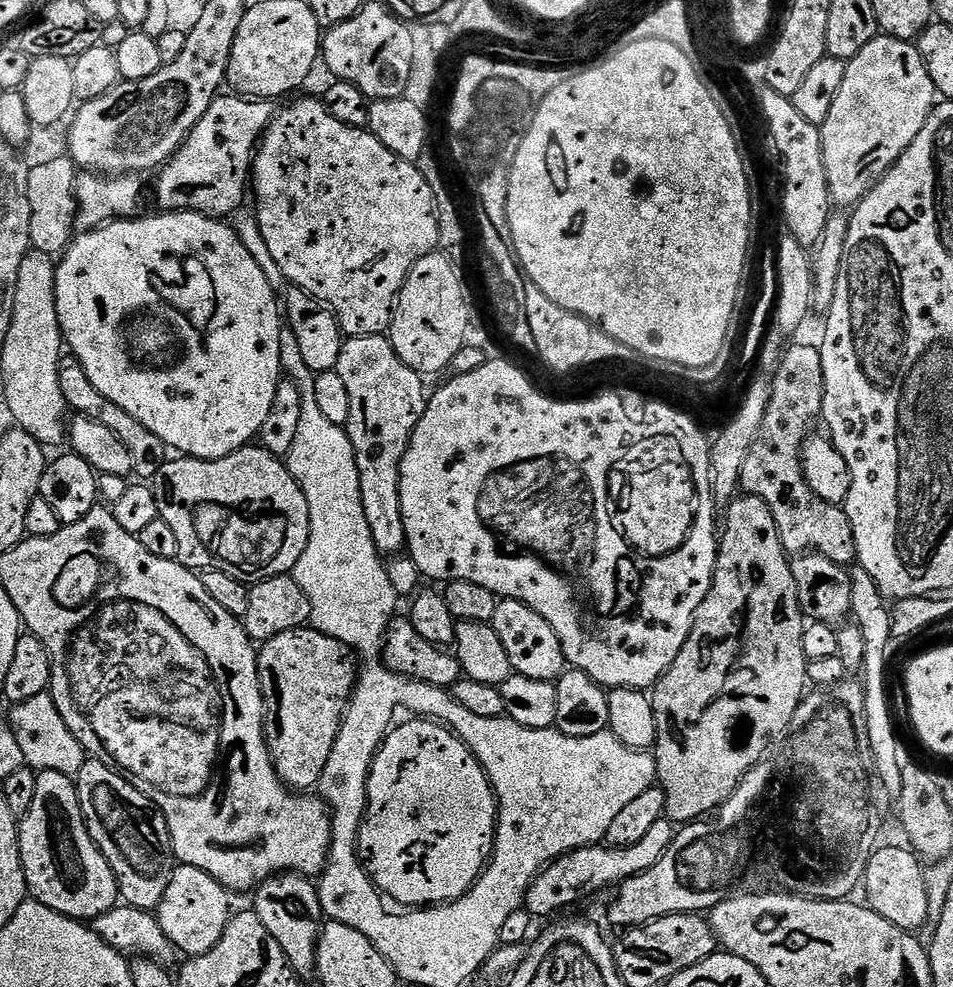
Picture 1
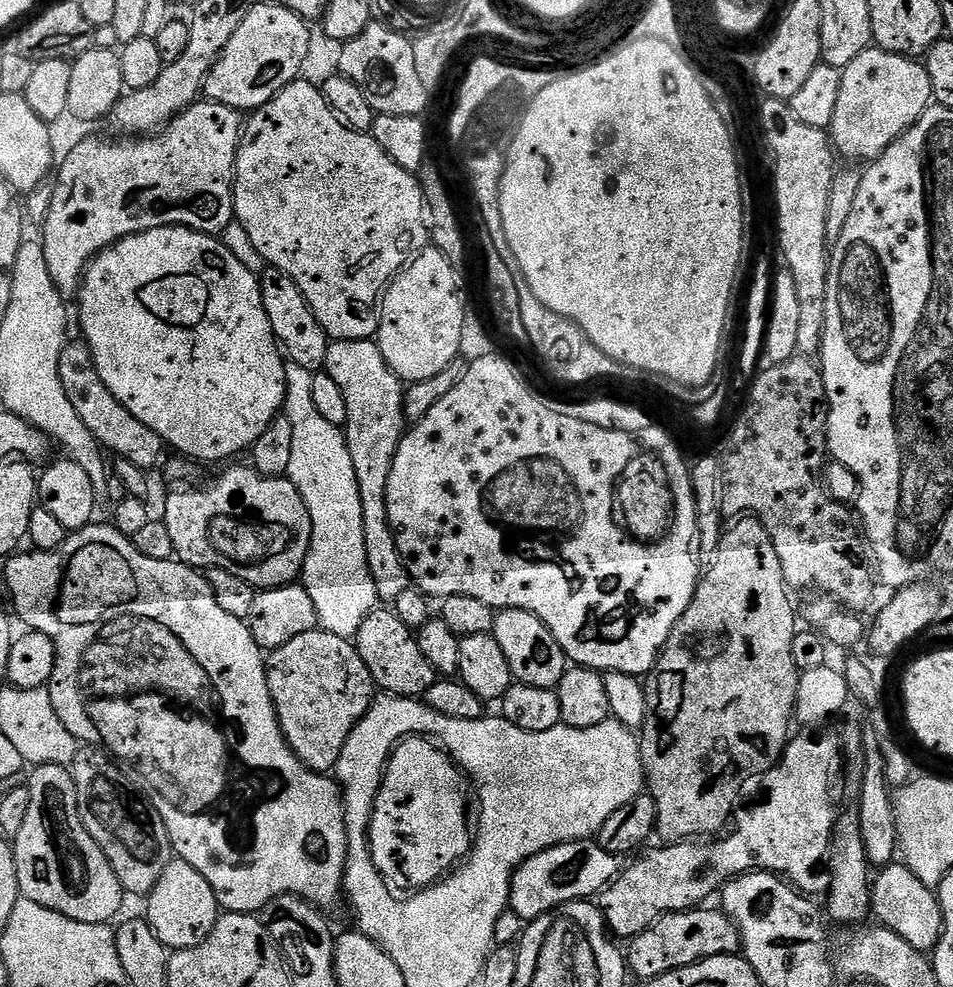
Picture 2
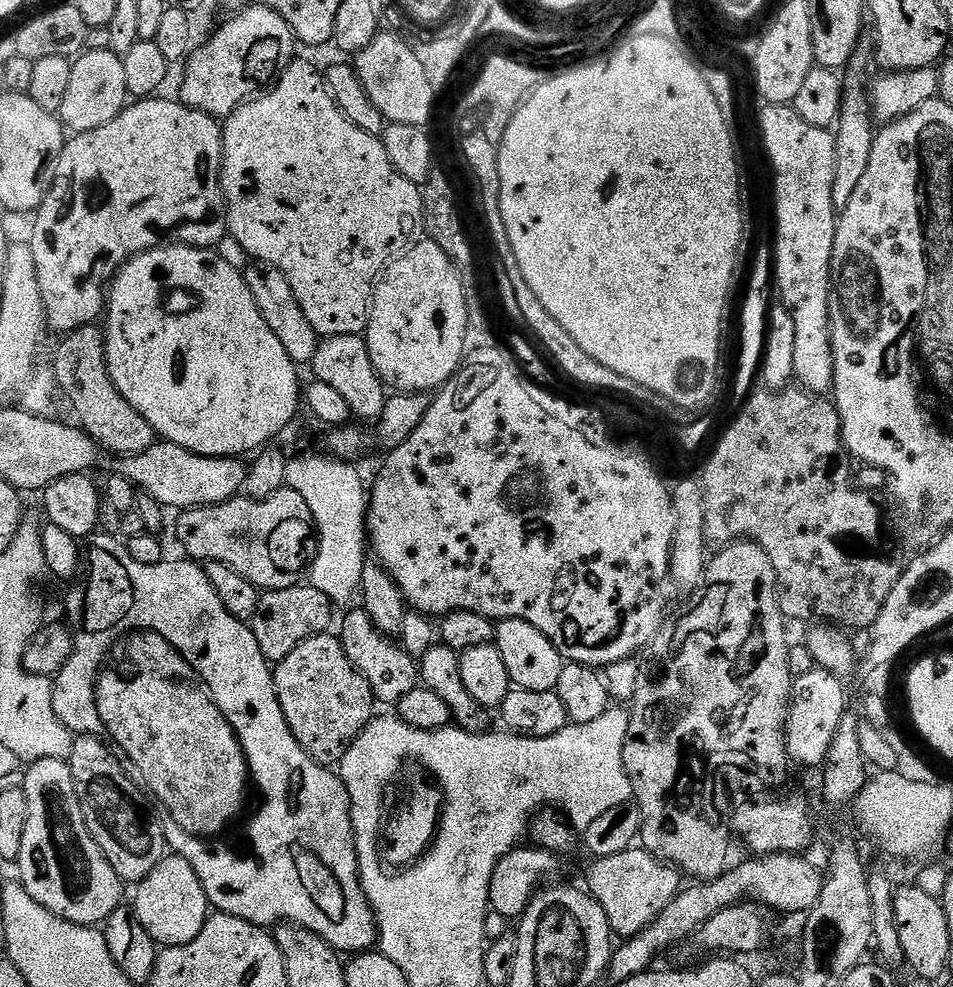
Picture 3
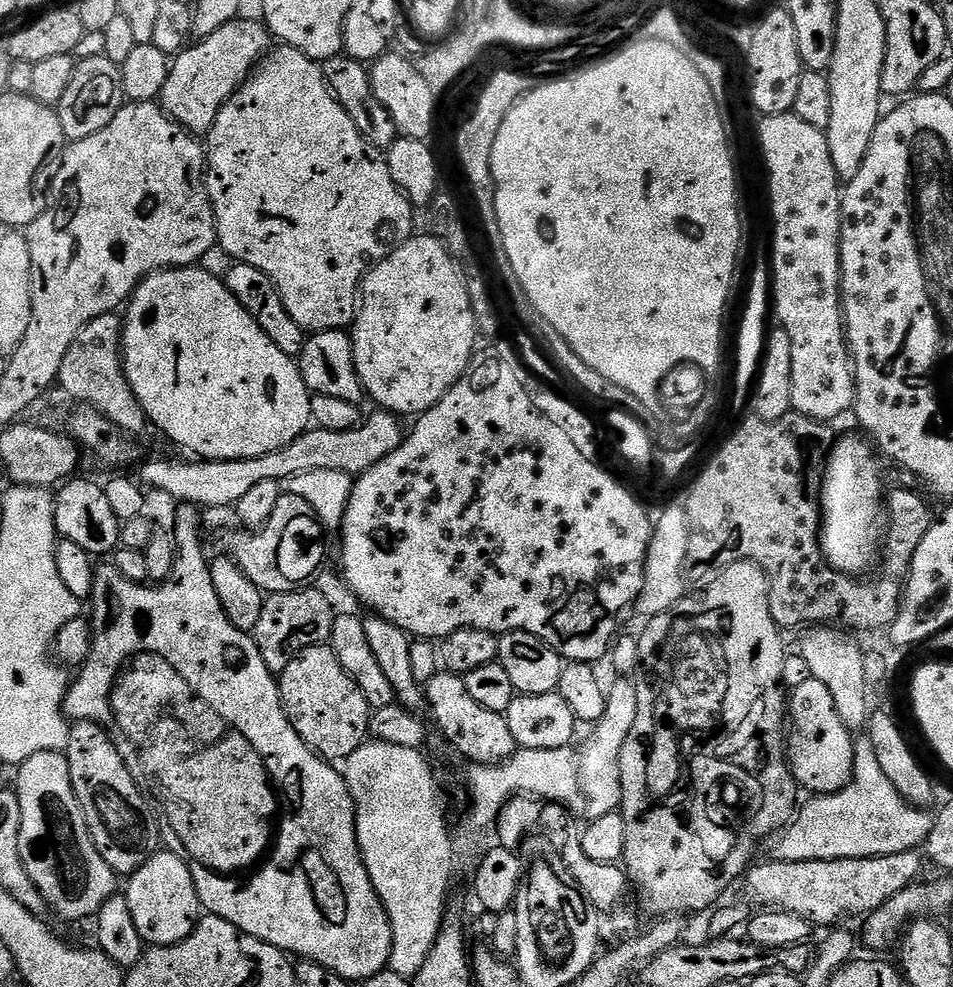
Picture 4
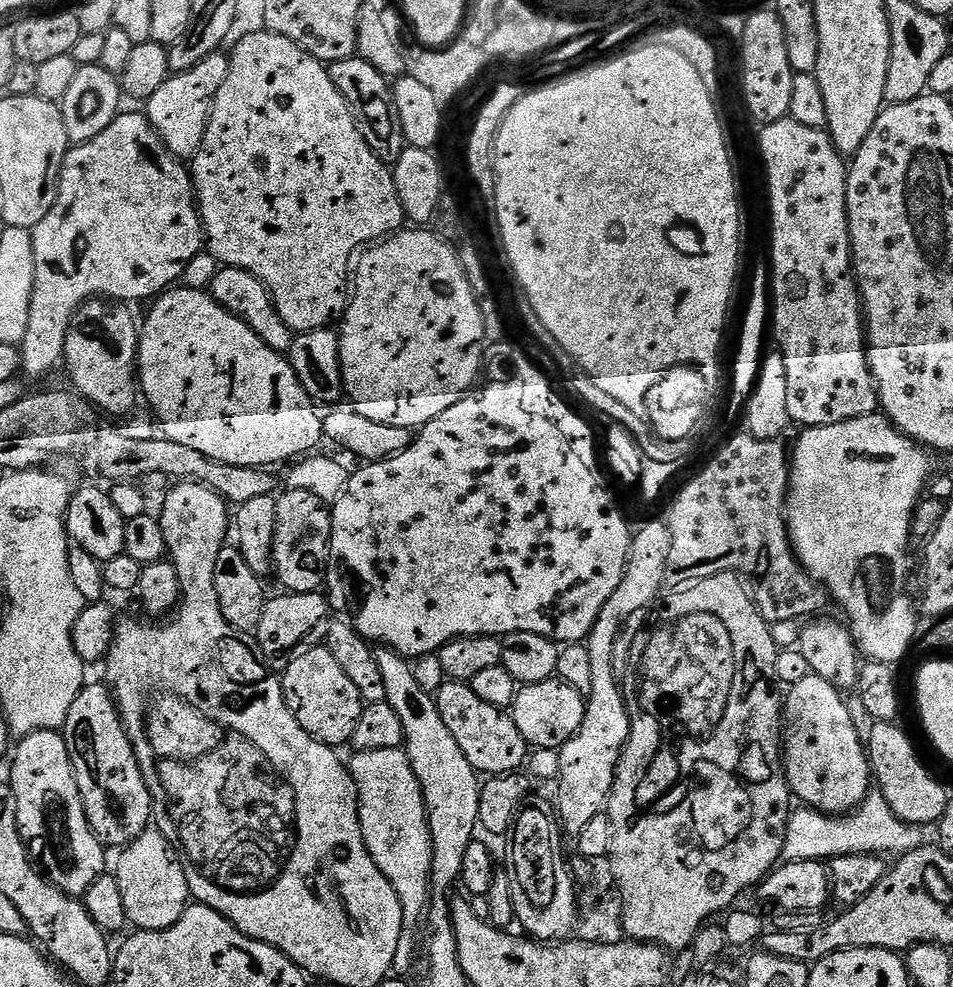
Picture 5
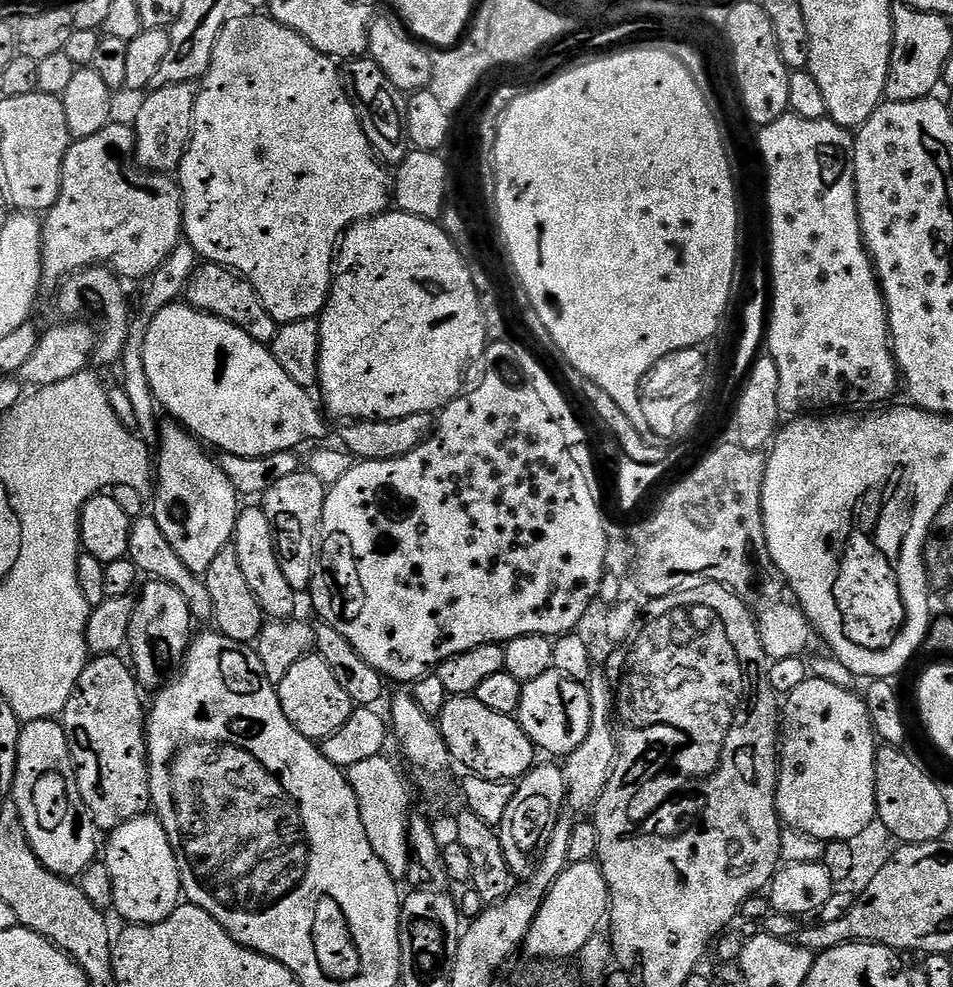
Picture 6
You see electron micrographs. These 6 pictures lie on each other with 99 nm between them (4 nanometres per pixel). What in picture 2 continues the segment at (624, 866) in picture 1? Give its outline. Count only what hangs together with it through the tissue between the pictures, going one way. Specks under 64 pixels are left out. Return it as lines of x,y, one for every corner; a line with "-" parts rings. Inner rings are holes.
595,839
575,840
534,854
512,875
508,906
523,922
575,900
588,900
604,891
622,871
621,857
610,854

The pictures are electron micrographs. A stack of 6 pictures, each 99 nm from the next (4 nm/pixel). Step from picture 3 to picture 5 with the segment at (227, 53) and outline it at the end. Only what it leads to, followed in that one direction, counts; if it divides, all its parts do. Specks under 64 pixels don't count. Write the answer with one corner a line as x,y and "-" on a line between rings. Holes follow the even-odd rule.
223,51
211,52
198,66
185,72
169,75
157,92
146,102
146,115
154,130
173,156
188,162
202,146
204,131
208,125
208,116
212,113
212,103
216,91
228,73
228,56

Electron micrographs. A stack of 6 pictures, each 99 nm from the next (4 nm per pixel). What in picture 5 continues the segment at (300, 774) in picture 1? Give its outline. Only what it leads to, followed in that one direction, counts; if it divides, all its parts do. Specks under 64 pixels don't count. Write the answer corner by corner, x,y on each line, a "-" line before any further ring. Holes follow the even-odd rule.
321,646
294,658
294,662
290,662
290,666
282,674
282,683
286,706
292,711
294,718
298,718
298,722
302,726
302,730
306,730
306,734
310,734
318,742
334,749
339,749
340,744
347,745
351,741
366,705
358,694
358,686
354,686
354,682
350,682
350,678
346,678
346,670
342,670
342,666
338,666
338,661
334,659
334,654
330,654
328,647

